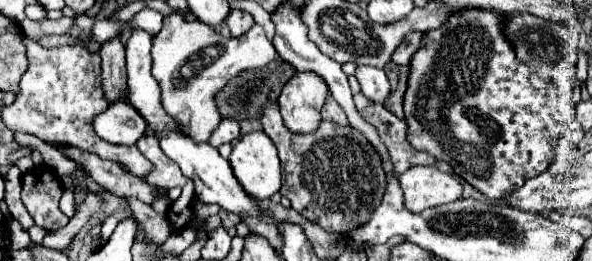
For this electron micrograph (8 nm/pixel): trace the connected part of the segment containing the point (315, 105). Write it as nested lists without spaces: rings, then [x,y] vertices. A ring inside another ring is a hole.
[[[297,73],[279,95],[279,111],[285,127],[303,135],[317,131],[327,95],[327,83],[321,77],[315,73]]]

